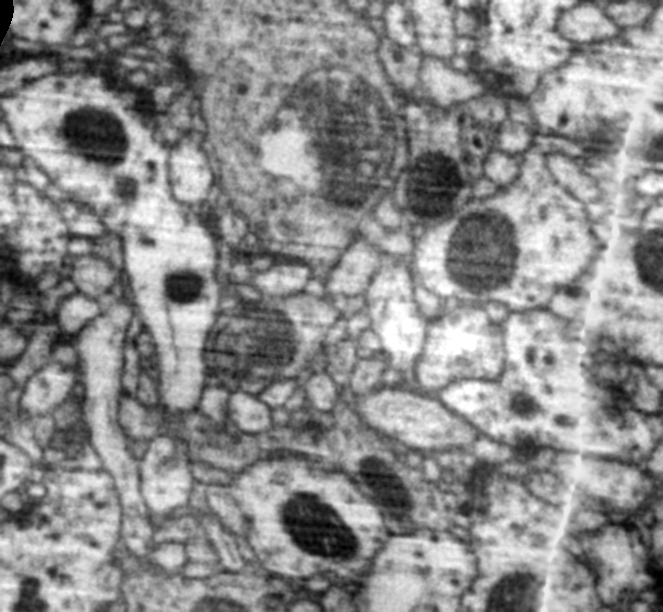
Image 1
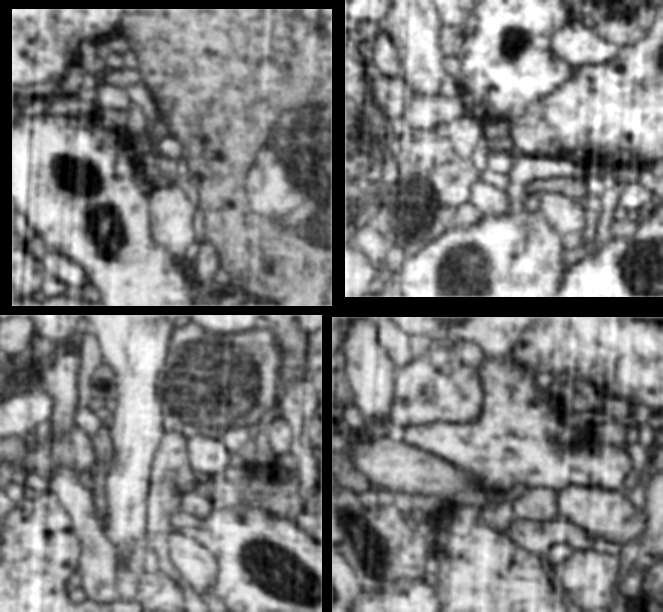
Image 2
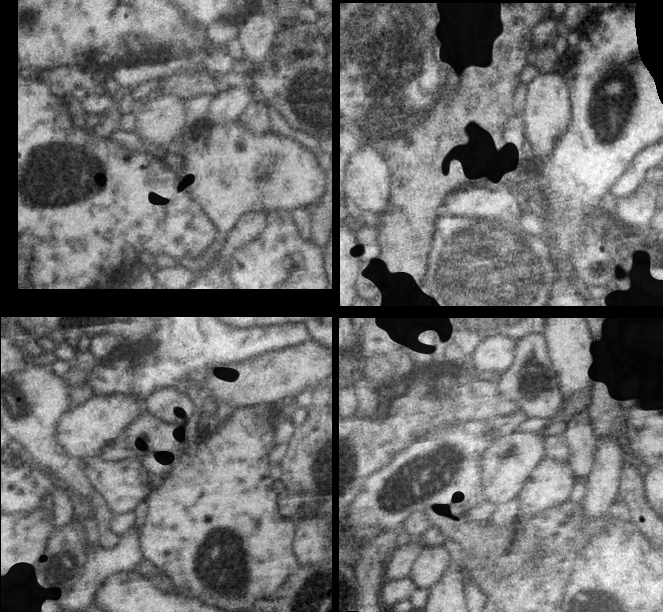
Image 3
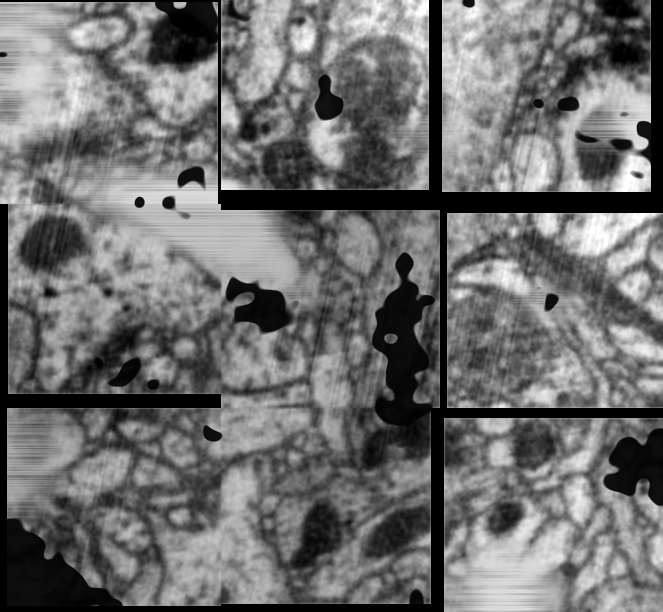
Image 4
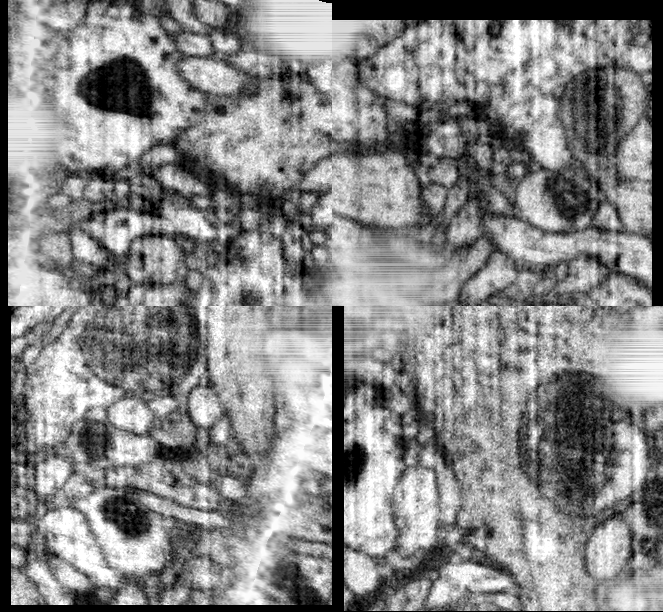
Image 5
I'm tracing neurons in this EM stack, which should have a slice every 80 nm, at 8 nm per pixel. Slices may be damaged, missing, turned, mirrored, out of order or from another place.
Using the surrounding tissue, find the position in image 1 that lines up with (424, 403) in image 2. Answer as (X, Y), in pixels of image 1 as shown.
(455, 362)

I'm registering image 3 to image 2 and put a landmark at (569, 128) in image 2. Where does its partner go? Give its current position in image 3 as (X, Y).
(154, 27)

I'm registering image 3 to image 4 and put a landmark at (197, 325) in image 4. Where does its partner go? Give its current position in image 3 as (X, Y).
(201, 257)

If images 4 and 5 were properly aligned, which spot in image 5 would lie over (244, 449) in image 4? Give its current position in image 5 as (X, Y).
(342, 207)

